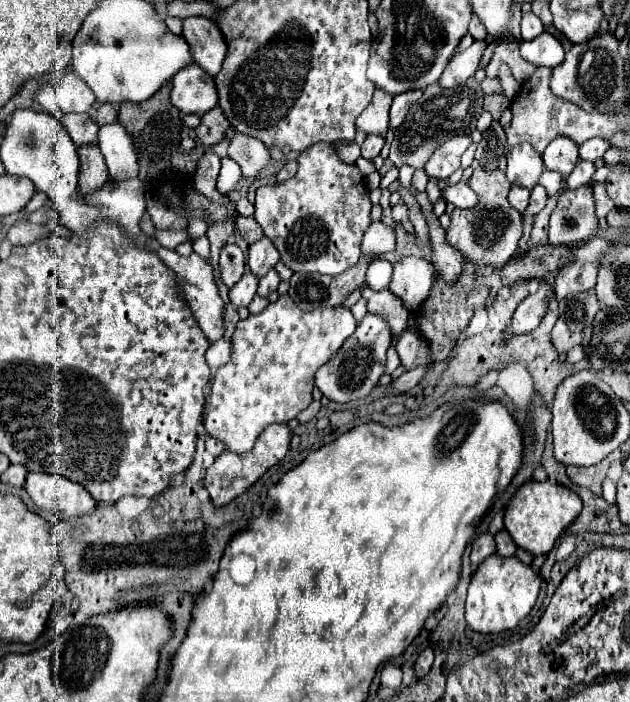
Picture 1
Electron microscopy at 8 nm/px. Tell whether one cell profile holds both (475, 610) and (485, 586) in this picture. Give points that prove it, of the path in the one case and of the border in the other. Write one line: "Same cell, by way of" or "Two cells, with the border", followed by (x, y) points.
Same cell, by way of (477, 610), (477, 591)

